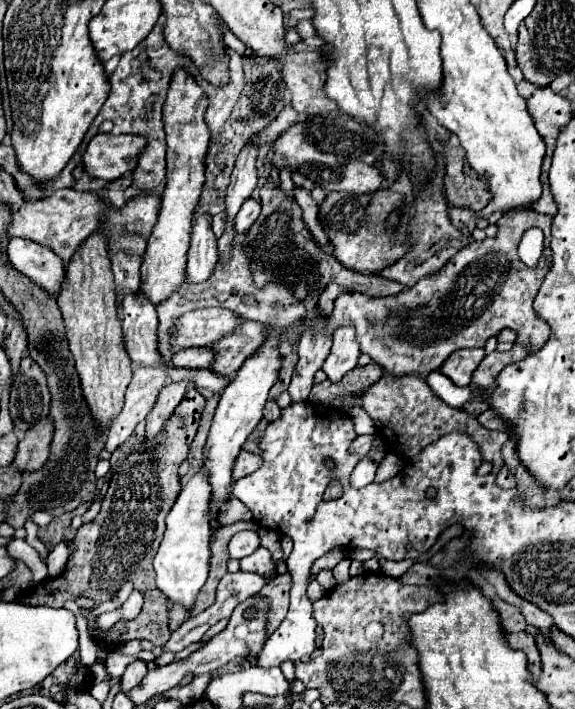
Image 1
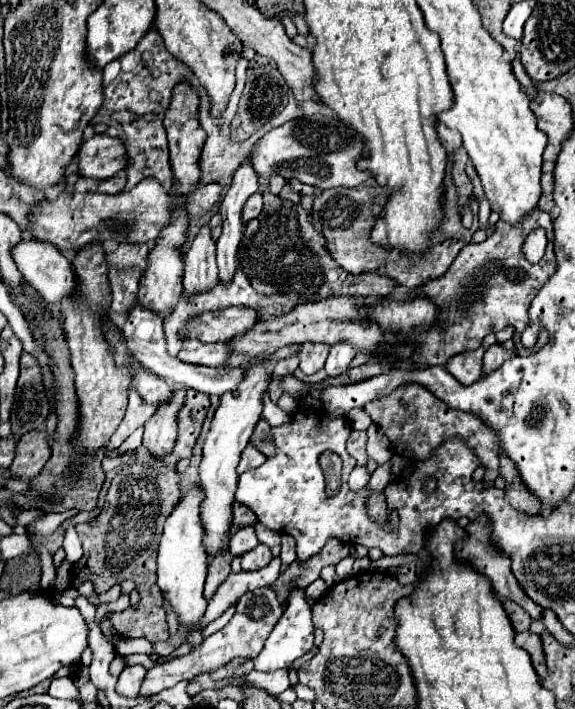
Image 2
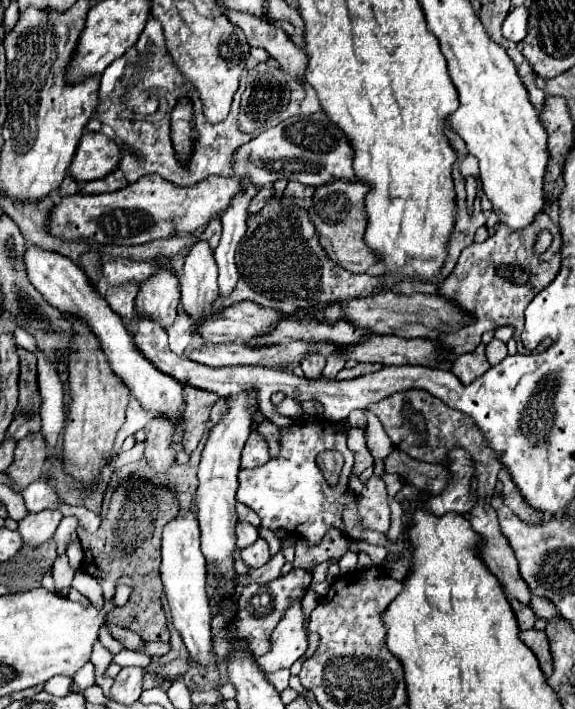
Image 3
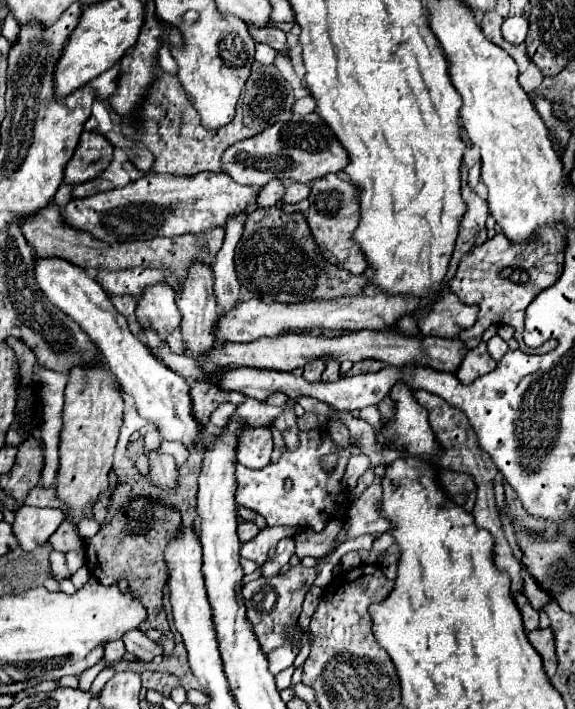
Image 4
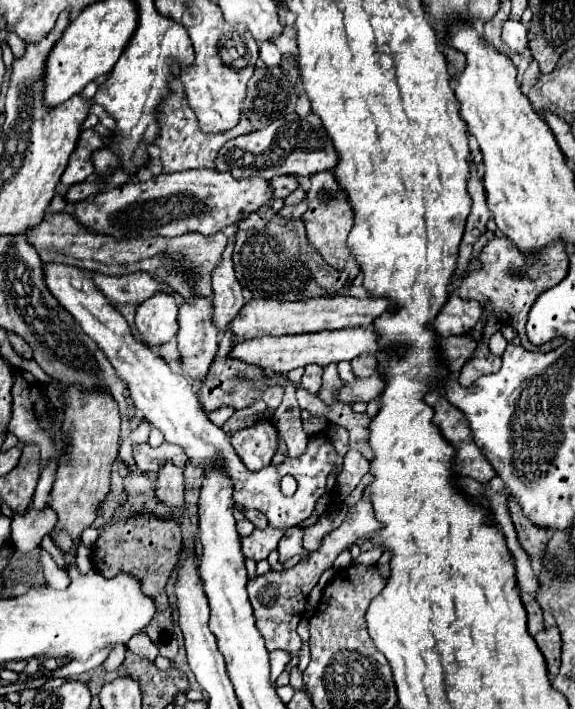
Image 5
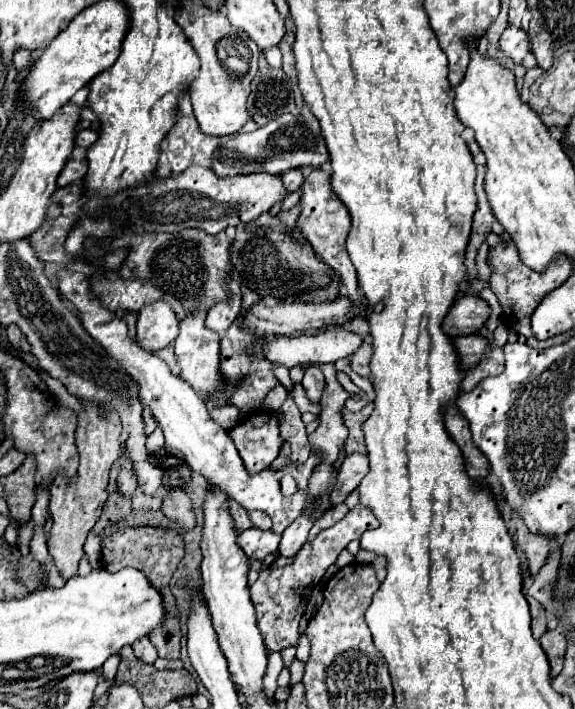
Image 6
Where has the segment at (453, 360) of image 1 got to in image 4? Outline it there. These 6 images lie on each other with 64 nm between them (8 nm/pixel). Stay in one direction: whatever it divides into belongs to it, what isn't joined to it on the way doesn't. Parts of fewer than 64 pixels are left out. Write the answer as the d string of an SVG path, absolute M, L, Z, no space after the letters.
M480 342L474 350L468 350L462 358L456 376L462 384L474 382L478 376L484 376L496 368L496 362L486 354L486 342Z

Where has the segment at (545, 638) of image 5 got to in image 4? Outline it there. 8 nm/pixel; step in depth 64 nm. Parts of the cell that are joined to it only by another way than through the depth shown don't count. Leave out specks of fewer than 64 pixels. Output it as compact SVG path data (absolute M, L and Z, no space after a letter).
M538 628L538 630L528 632L526 638L534 646L534 650L540 654L548 678L552 678L556 674L556 650L554 650L554 642L552 642L552 630Z

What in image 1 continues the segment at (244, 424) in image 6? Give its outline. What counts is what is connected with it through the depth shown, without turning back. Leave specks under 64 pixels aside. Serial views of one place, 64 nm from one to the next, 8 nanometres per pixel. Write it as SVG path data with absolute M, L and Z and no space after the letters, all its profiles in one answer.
M242 450L242 452L238 454L238 458L236 458L234 468L232 468L232 480L236 482L236 480L252 474L252 472L260 466L260 462L262 462L262 458L260 458L258 454L250 454L250 452L244 452L244 450Z

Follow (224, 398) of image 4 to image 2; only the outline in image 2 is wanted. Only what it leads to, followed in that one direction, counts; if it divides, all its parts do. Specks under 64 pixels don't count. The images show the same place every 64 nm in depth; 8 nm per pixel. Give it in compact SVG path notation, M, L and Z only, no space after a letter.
M190 392L186 394L184 406L178 412L178 436L170 454L160 458L164 470L152 470L152 460L144 462L142 458L134 458L124 464L118 474L112 478L110 490L106 494L104 508L100 516L92 524L78 524L78 538L82 542L84 554L72 564L72 588L78 588L82 582L90 580L94 584L94 592L102 592L102 586L114 586L122 580L134 580L136 590L140 592L140 604L136 608L128 608L122 614L114 614L114 630L124 638L146 638L152 644L166 640L168 624L164 612L164 598L160 588L156 586L156 550L162 536L164 520L174 510L180 500L180 476L176 472L176 464L182 458L192 456L192 446L200 434L200 426L206 418L206 408L210 400L206 394Z

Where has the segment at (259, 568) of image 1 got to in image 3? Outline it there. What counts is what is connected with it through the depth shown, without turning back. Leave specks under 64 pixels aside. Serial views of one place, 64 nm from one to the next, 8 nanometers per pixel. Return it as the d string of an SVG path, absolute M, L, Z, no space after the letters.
M258 538L252 546L242 550L242 560L248 568L260 568L270 560L270 552L268 552L268 544L266 540Z

